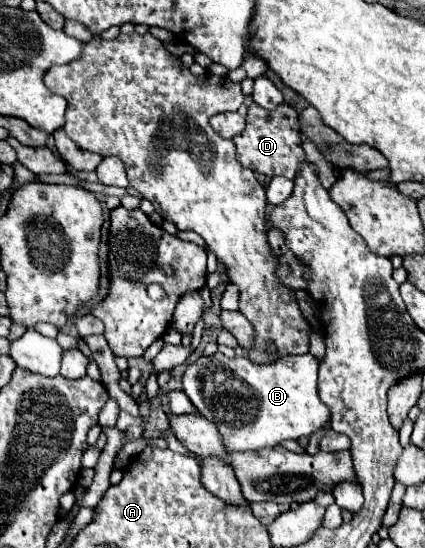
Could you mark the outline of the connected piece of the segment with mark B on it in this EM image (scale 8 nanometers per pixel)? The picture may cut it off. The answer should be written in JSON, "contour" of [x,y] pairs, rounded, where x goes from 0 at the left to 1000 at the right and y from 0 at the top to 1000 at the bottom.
{"contour":[[[504,644],[494,651],[466,651],[442,666],[428,688],[428,714],[452,732],[452,739],[471,750],[475,761],[499,768],[518,794],[527,816],[536,823],[607,823],[621,816],[664,812],[673,801],[701,801],[711,794],[734,794],[753,779],[776,768],[776,750],[748,724],[744,710],[748,692],[748,655],[734,644],[720,648],[673,648],[649,662],[593,662],[584,651],[532,651],[522,644]]]}

